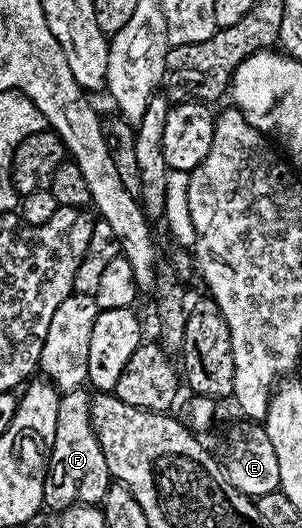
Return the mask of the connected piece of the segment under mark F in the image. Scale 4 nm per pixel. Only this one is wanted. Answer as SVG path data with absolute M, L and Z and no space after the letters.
M83 388L72 392L64 392L59 397L57 406L57 434L53 434L51 457L47 460L47 477L43 487L43 502L49 509L62 510L72 508L75 504L98 505L105 498L105 494L112 484L111 471L105 462L105 454L101 454L101 442L97 442L97 434L91 425L89 402L91 396Z

